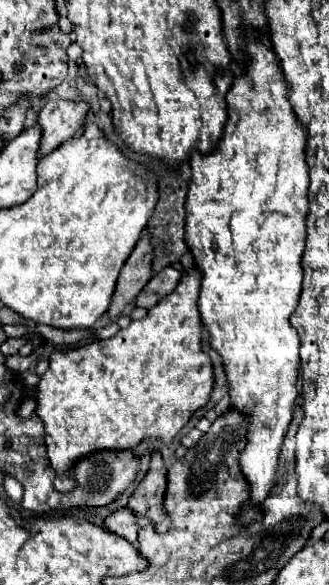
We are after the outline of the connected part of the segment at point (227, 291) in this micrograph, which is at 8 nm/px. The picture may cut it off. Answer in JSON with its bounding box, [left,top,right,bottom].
[186,39,308,521]

